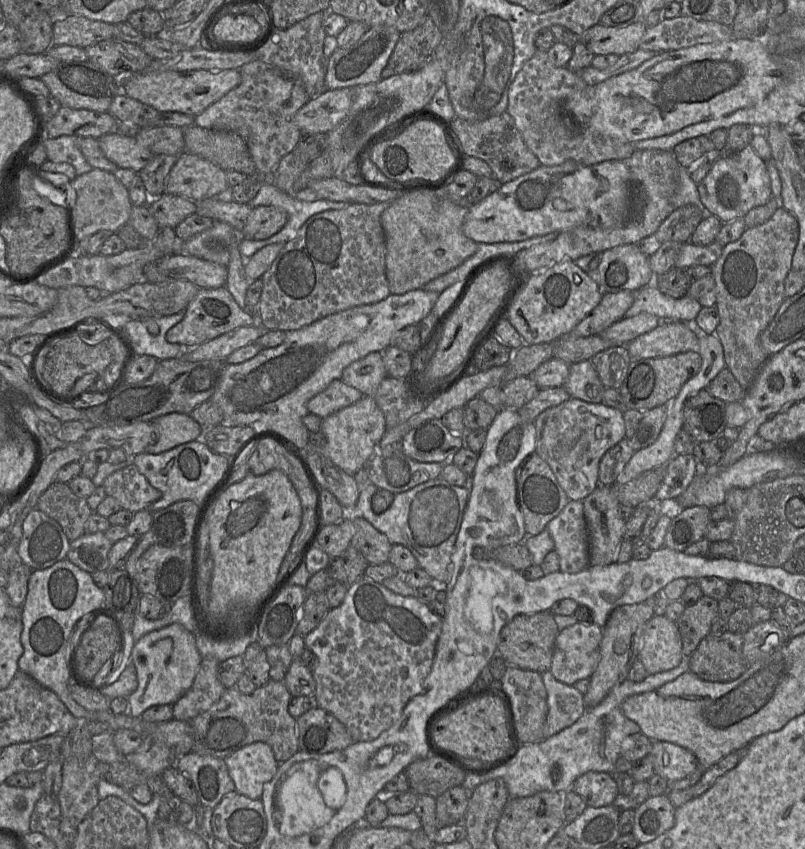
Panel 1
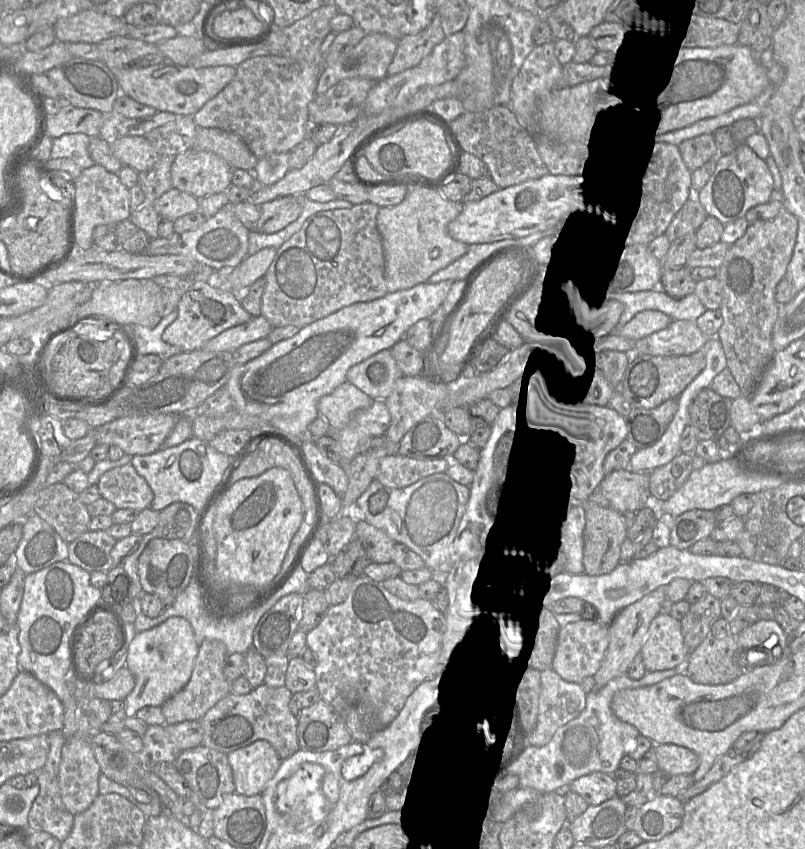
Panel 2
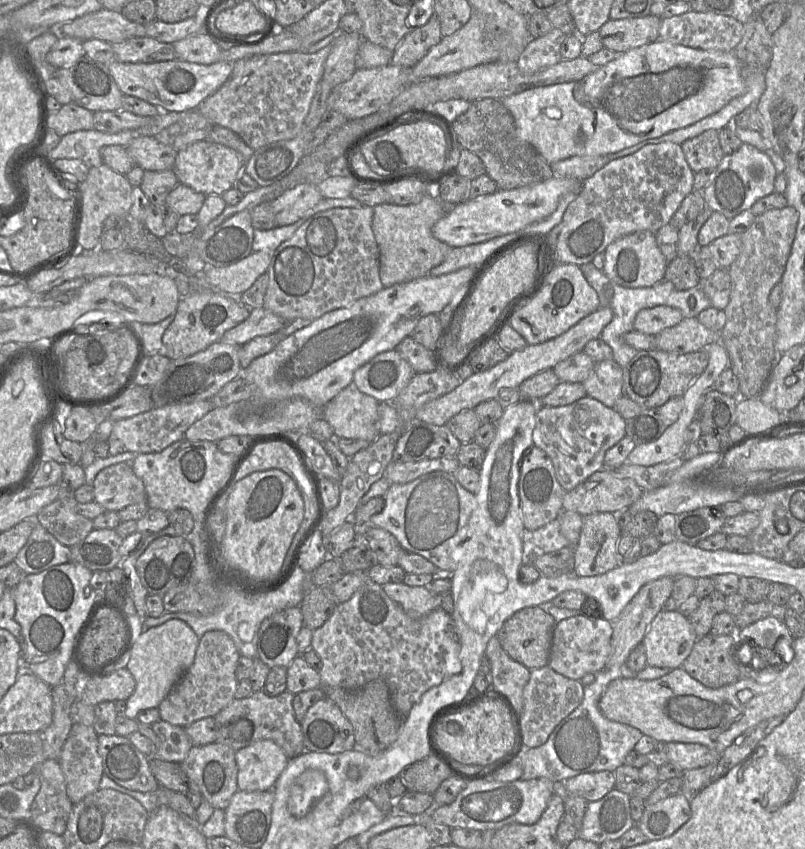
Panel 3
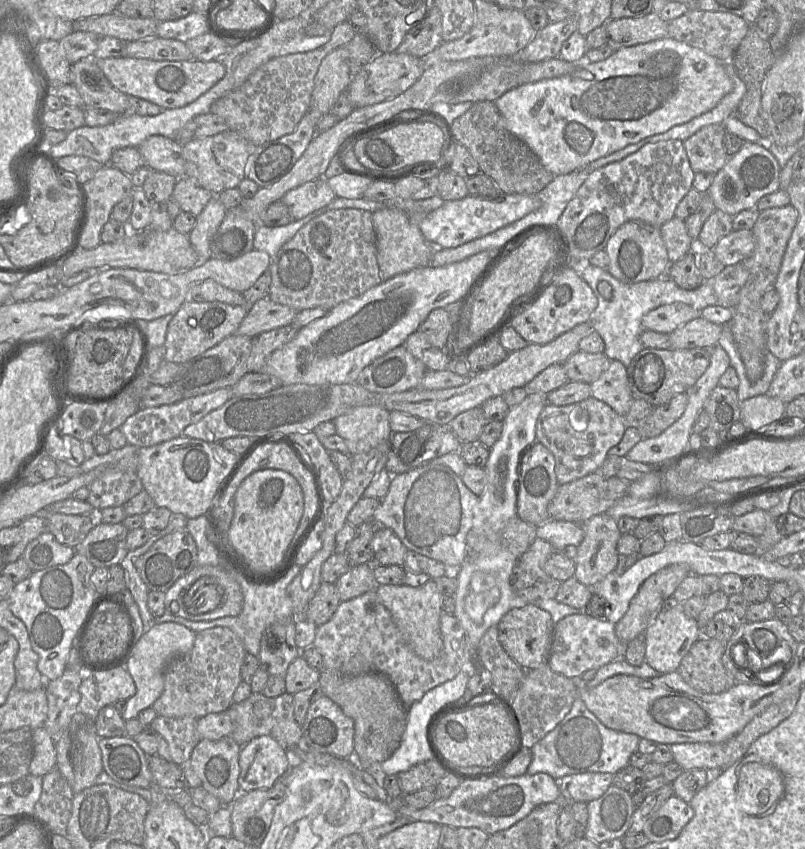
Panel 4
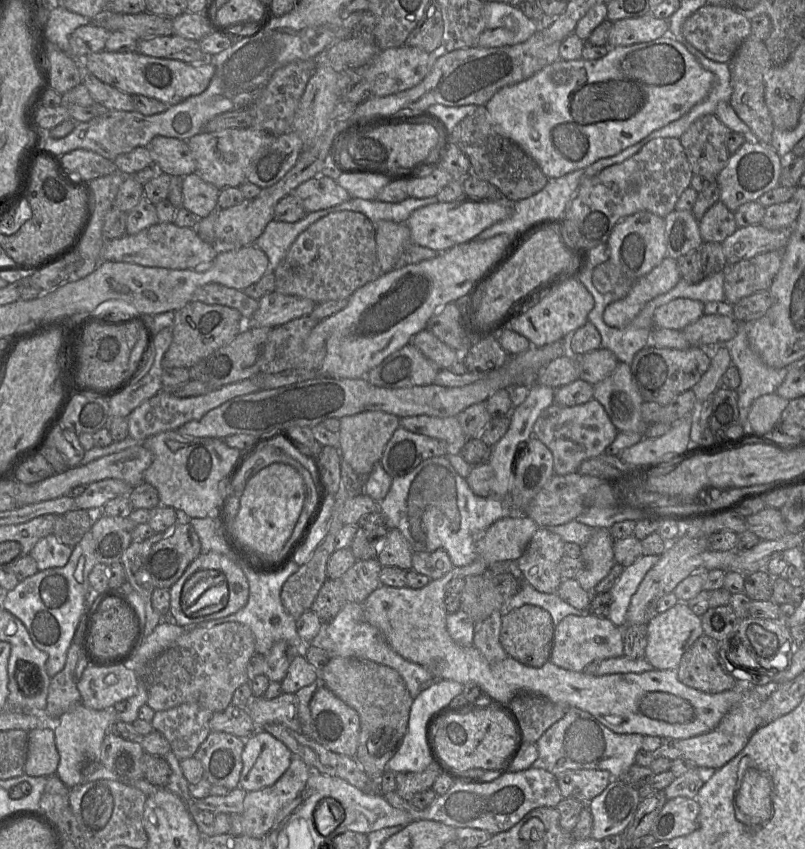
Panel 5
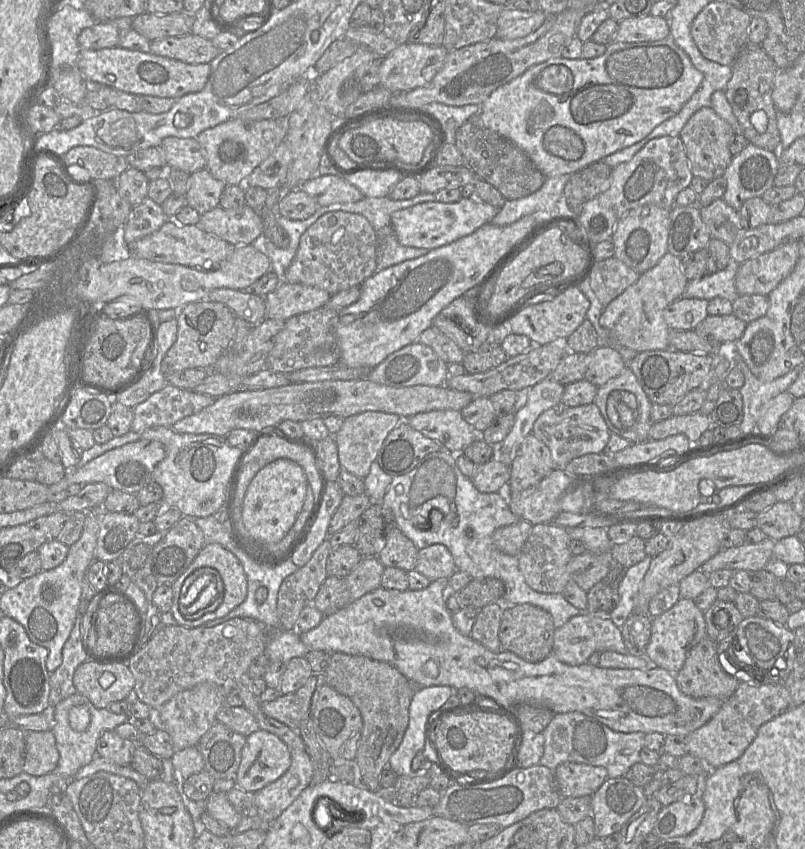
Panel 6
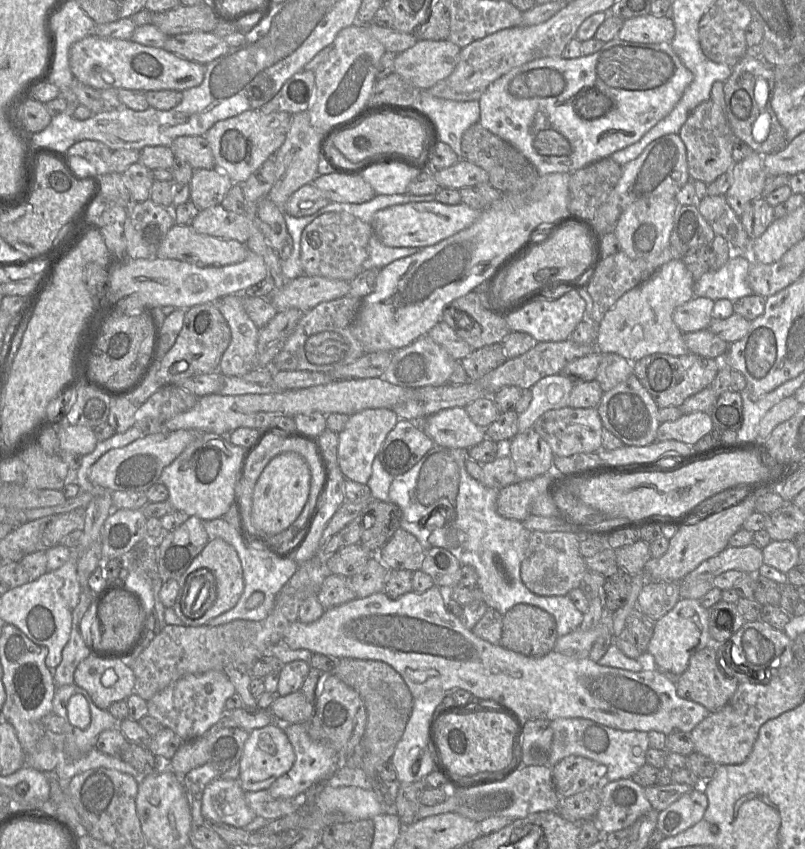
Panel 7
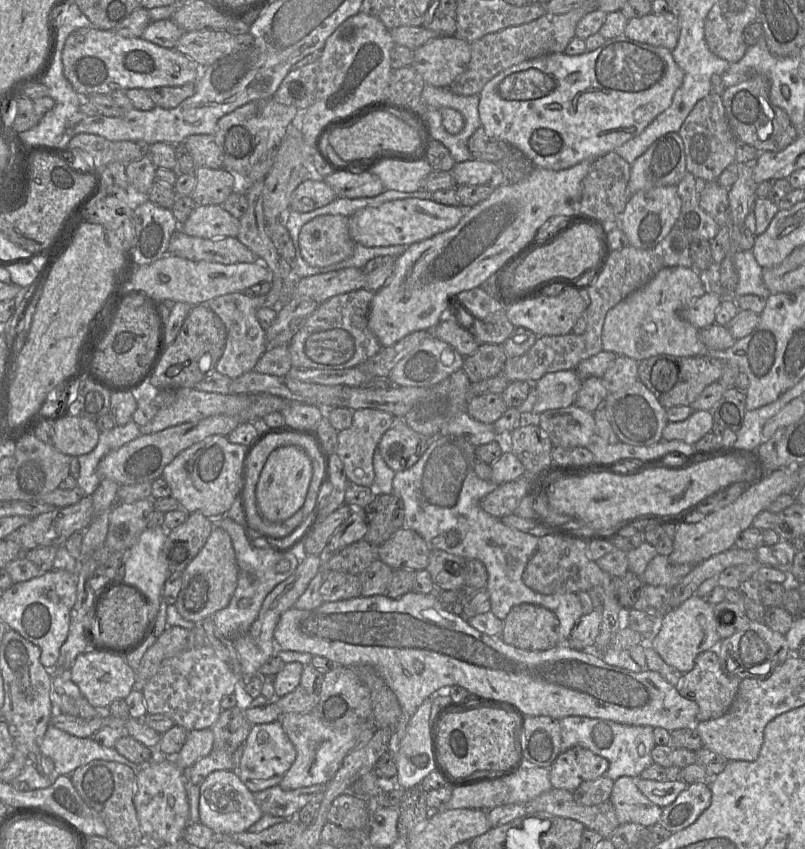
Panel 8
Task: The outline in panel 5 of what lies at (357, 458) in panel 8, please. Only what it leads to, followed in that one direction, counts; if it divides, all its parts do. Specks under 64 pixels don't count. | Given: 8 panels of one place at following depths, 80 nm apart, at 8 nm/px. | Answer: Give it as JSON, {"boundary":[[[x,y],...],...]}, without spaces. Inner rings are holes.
{"boundary":[[[365,411],[345,416],[340,420],[338,450],[345,460],[359,476],[369,476],[373,466],[379,463],[383,450],[395,430],[400,426],[400,419],[382,411]]]}

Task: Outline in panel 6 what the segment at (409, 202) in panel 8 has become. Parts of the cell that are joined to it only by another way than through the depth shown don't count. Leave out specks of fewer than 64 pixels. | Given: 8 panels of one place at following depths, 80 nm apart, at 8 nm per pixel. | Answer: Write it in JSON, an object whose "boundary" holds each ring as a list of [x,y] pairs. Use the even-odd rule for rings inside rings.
{"boundary":[[[461,198],[458,202],[423,202],[395,211],[391,215],[391,228],[403,246],[432,250],[468,236],[497,215],[499,209],[479,200]]]}

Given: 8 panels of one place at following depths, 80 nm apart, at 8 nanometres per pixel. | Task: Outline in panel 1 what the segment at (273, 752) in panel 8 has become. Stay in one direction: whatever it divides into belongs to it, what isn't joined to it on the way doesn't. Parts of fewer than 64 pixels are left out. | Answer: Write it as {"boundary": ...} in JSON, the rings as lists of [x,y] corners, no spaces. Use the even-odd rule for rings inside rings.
{"boundary":[[[257,741],[241,747],[224,758],[235,792],[250,799],[260,799],[264,784],[277,772],[279,763],[271,747]]]}

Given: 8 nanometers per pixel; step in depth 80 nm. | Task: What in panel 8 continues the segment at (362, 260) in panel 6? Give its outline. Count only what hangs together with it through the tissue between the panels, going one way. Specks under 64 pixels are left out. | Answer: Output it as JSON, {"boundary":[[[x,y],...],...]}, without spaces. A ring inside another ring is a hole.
{"boundary":[[[322,215],[302,226],[300,254],[313,267],[327,267],[348,259],[355,243],[348,231],[348,217]]]}

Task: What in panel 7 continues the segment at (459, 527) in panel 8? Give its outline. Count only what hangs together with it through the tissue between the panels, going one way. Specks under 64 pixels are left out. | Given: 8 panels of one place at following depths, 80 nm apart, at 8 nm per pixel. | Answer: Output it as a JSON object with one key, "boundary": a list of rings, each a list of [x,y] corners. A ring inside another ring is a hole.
{"boundary":[[[434,445],[410,470],[394,476],[388,500],[401,509],[400,528],[413,534],[425,550],[441,547],[453,554],[461,565],[473,566],[478,575],[477,587],[483,593],[488,608],[504,615],[511,607],[524,603],[539,607],[550,613],[556,622],[558,637],[579,628],[583,613],[568,595],[541,596],[531,592],[522,582],[520,566],[527,550],[531,532],[521,521],[504,518],[497,512],[499,490],[486,487],[472,478],[466,470],[467,450]]]}

